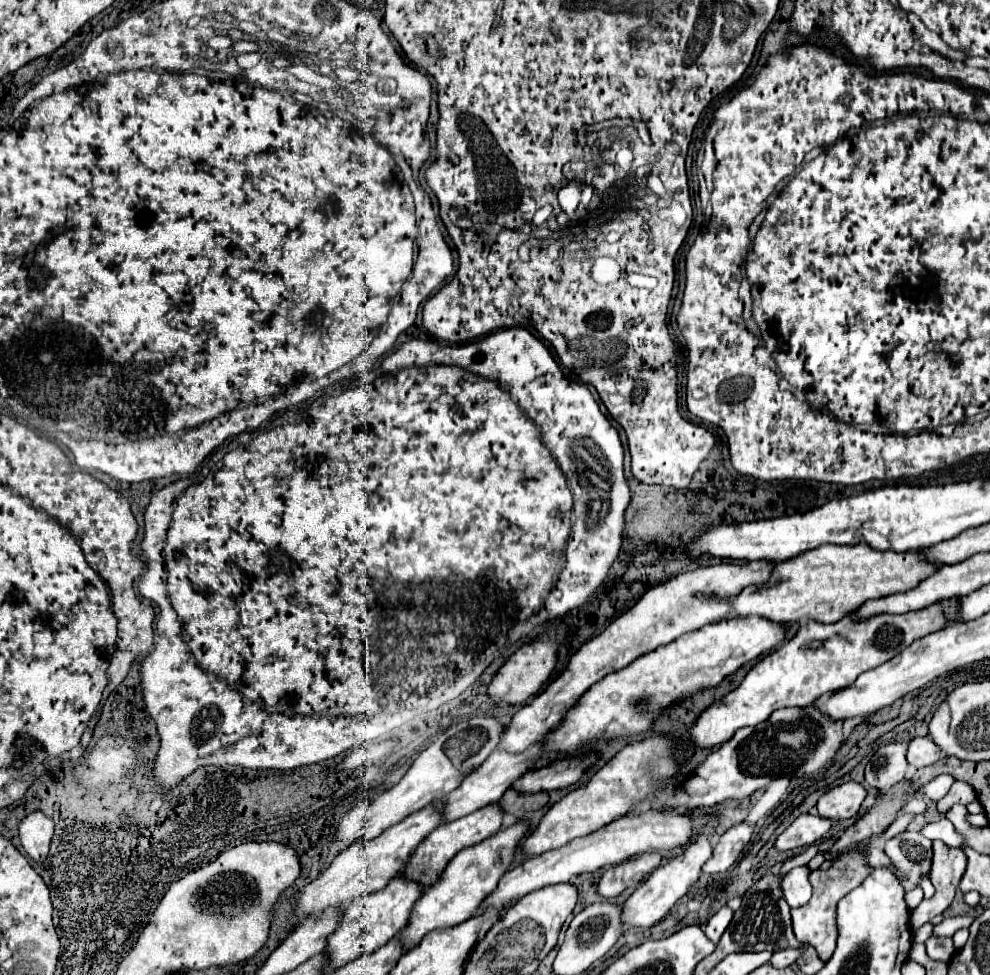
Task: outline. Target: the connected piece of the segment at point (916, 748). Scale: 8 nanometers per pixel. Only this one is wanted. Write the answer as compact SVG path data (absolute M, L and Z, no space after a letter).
M930 736L924 738L914 738L908 744L908 764L914 768L924 768L924 766L932 766L940 760L940 748L934 744L934 740Z

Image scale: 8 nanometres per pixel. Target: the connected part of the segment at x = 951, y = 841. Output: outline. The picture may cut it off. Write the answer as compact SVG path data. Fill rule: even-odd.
M940 818L940 822L934 822L934 824L926 824L922 828L922 834L930 840L942 840L946 842L948 846L960 846L962 844L962 838L954 832L954 826L948 818Z

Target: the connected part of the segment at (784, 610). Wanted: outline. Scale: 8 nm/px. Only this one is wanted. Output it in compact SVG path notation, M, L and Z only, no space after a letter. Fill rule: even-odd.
M822 544L810 552L778 562L766 584L746 586L738 596L732 596L728 604L734 608L734 616L740 618L756 614L776 624L796 624L802 620L828 624L858 610L866 600L914 588L936 568L938 564L926 562L918 552L880 552L868 544L858 544L856 548Z

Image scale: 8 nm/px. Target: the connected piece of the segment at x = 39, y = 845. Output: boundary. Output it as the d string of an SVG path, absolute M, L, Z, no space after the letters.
M42 810L28 812L18 826L18 836L26 854L38 862L42 862L48 854L50 840L52 840L54 820L46 816Z

